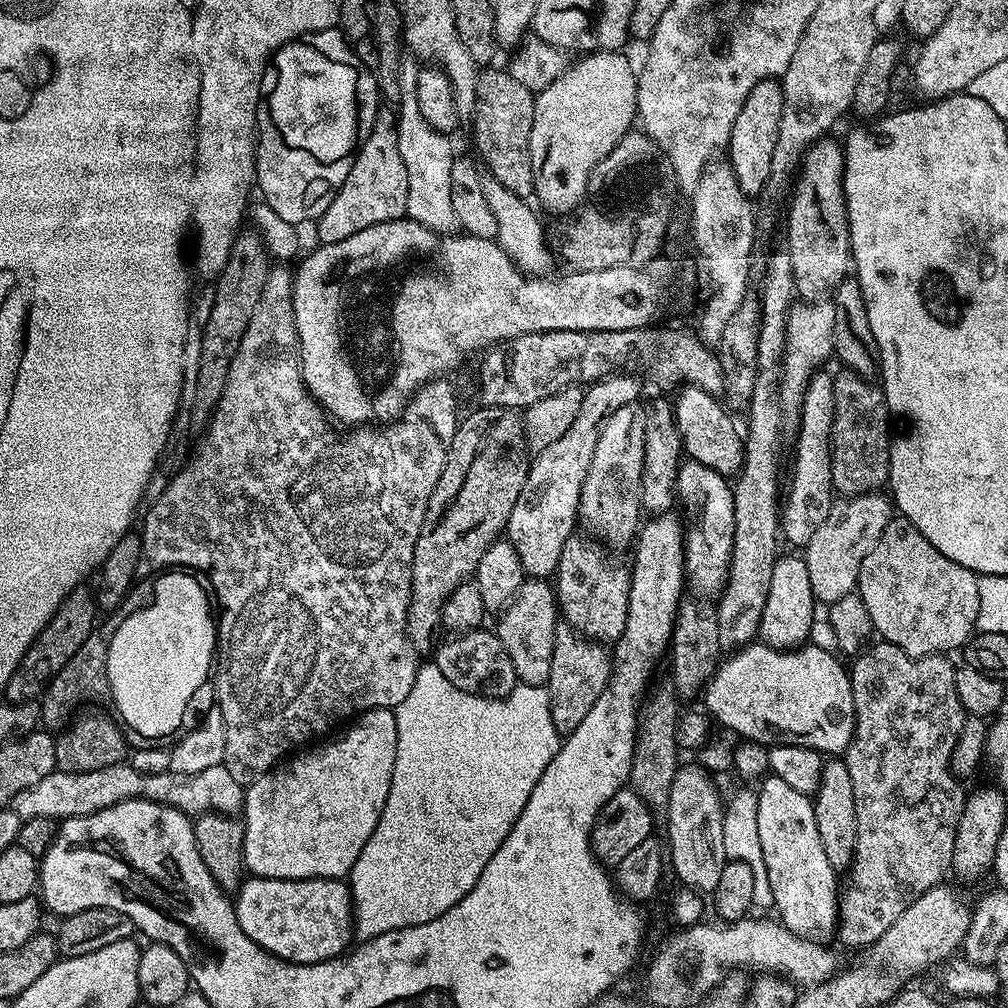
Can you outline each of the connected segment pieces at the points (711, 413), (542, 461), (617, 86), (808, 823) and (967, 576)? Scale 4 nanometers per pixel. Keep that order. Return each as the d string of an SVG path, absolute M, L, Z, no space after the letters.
M688 384L674 400L676 425L680 441L684 447L683 455L689 460L702 462L702 466L710 466L718 474L729 478L735 477L744 464L744 442L734 432L730 412L717 397L697 384Z
M628 374L605 376L604 379L587 385L582 400L582 410L578 410L578 418L574 418L574 426L570 426L570 430L566 430L566 434L562 434L562 438L558 438L554 442L550 442L545 448L539 449L538 455L540 457L537 460L535 457L535 460L531 463L524 489L521 490L520 500L509 516L506 529L507 539L515 544L518 550L518 558L522 558L522 566L529 577L551 577L562 558L562 546L566 546L569 536L577 531L582 486L586 482L590 462L594 459L594 450L598 446L600 430L610 416L614 414L614 410L618 410L618 406L637 403L639 397L636 396L640 392L639 382L632 376L624 375Z
M623 51L615 52L589 52L581 55L577 62L569 63L568 69L561 74L554 82L550 82L550 86L546 86L540 92L535 93L536 101L534 102L534 126L530 126L530 162L534 170L534 178L536 179L535 199L540 199L540 204L544 208L557 208L558 211L564 212L568 207L579 205L581 201L588 195L588 180L592 177L592 172L598 166L598 162L602 162L602 158L606 158L614 150L614 146L618 146L618 142L623 136L629 135L633 131L636 115L636 81L638 79L637 69L632 69L630 61L624 57Z
M769 774L759 781L756 800L759 841L762 844L766 870L769 872L774 912L777 912L775 915L779 923L808 940L827 941L827 936L831 937L835 933L838 923L838 884L836 888L838 872L830 866L826 850L822 850L822 838L818 838L818 822L814 822L813 797L798 794L798 790L794 790L787 782L782 782L782 778Z
M894 518L888 523L886 530L882 530L882 538L878 538L874 550L870 550L870 554L866 554L866 558L862 562L858 597L861 602L865 604L865 608L869 612L873 629L875 629L879 635L881 632L881 634L884 635L881 637L883 637L887 643L898 646L903 652L911 656L935 656L937 654L952 654L955 648L963 649L977 631L976 619L978 618L978 610L981 608L982 599L980 583L982 583L982 580L977 573L966 570L966 566L958 566L958 562L950 562L950 558L946 558L946 554L934 550L934 546L930 546L930 542L926 542L926 538L922 538L920 531L918 531L911 522L903 518Z

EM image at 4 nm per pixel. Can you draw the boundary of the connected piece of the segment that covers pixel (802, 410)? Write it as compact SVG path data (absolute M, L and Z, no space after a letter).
M817 370L813 372L804 396L800 400L798 417L800 429L796 432L796 453L792 456L792 481L787 482L788 497L783 497L780 510L780 530L783 539L792 544L806 546L818 526L826 522L834 503L834 489L830 474L832 453L832 423L834 422L834 379L833 373Z

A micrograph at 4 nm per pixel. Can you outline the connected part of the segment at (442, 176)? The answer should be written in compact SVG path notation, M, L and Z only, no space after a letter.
M401 63L400 87L405 93L401 95L396 116L398 147L402 152L402 159L406 164L409 178L409 202L407 219L417 220L422 226L435 228L441 233L453 231L452 223L456 220L456 208L452 205L452 168L454 172L454 156L452 160L452 139L446 132L432 128L416 101L417 65Z

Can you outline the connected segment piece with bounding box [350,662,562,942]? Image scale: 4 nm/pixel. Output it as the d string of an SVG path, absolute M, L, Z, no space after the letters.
M434 662L421 667L416 674L416 682L410 688L410 694L394 709L396 725L398 726L398 750L394 758L394 774L390 782L390 794L386 798L386 806L382 810L382 818L378 818L378 826L374 834L370 834L370 842L362 846L362 854L358 854L358 862L354 862L350 873L350 903L352 905L352 919L354 921L354 936L357 941L367 942L386 934L422 926L426 922L434 922L446 910L450 910L459 900L466 898L470 890L478 882L482 870L486 870L486 862L494 858L498 846L506 842L514 822L518 822L518 814L530 802L530 794L534 794L534 786L542 778L546 766L554 758L562 743L562 733L554 726L554 718L550 710L550 698L547 687L538 684L517 683L515 688L508 691L508 695L499 698L491 696L475 696L469 692L458 690L458 686L450 686L446 678L442 678L442 670Z

